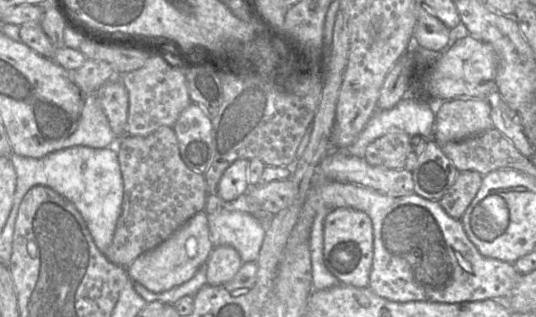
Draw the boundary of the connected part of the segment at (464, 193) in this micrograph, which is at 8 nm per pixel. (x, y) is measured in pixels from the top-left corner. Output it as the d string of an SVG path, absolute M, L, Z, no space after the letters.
M461 171L455 182L439 200L445 212L454 219L460 220L476 196L483 175L476 171Z

